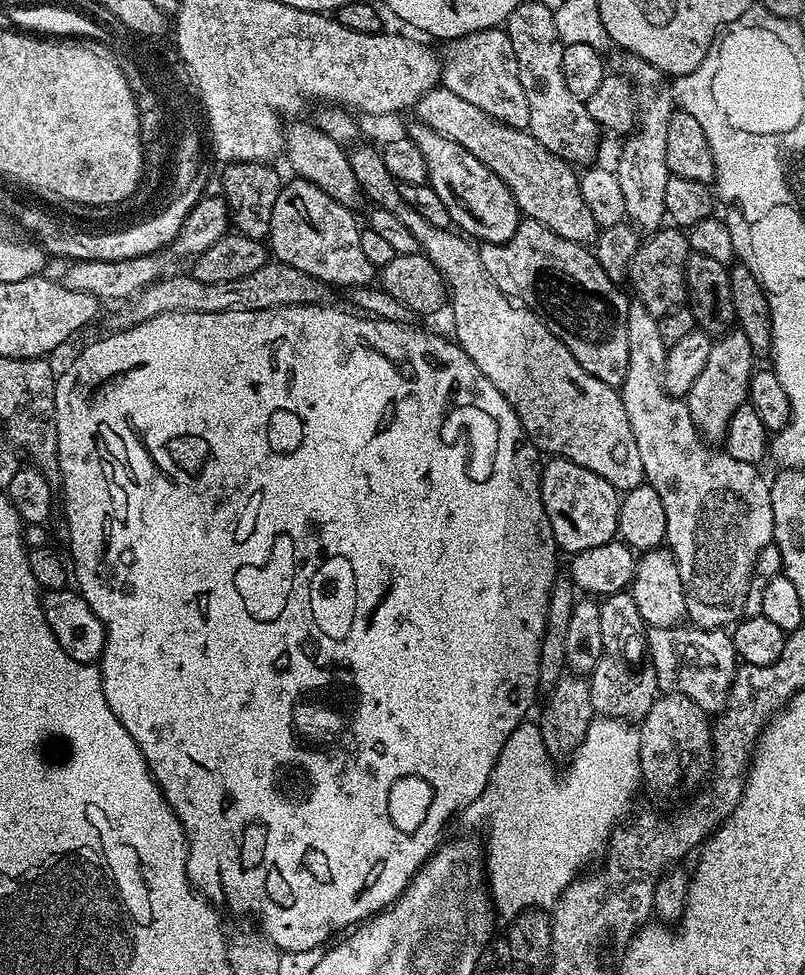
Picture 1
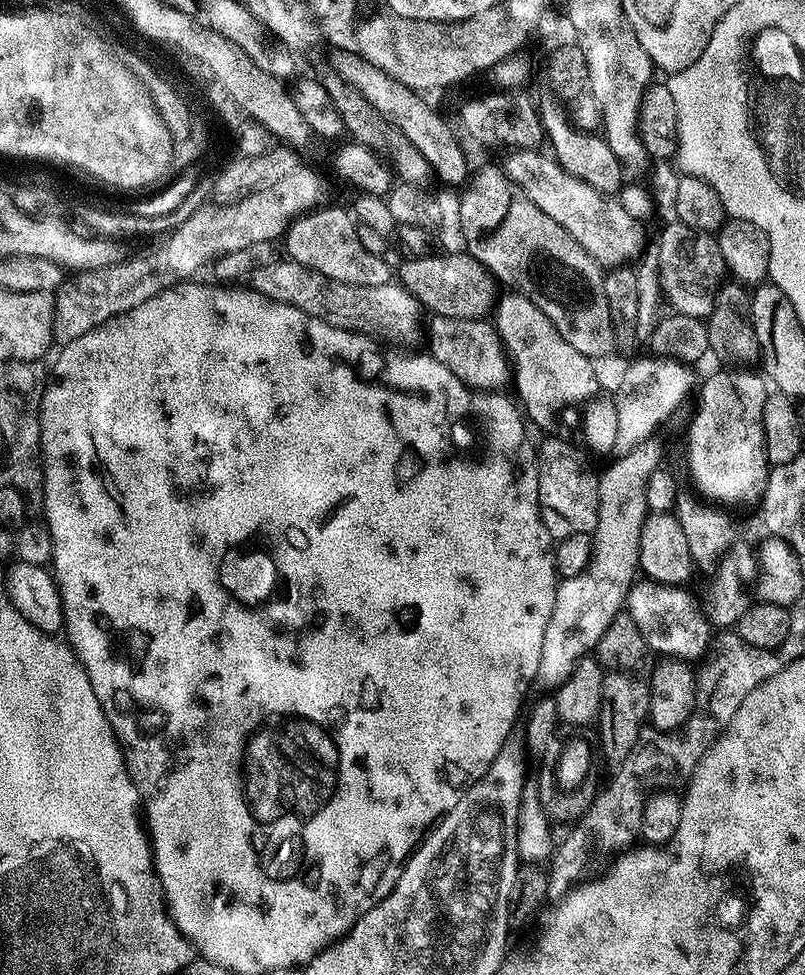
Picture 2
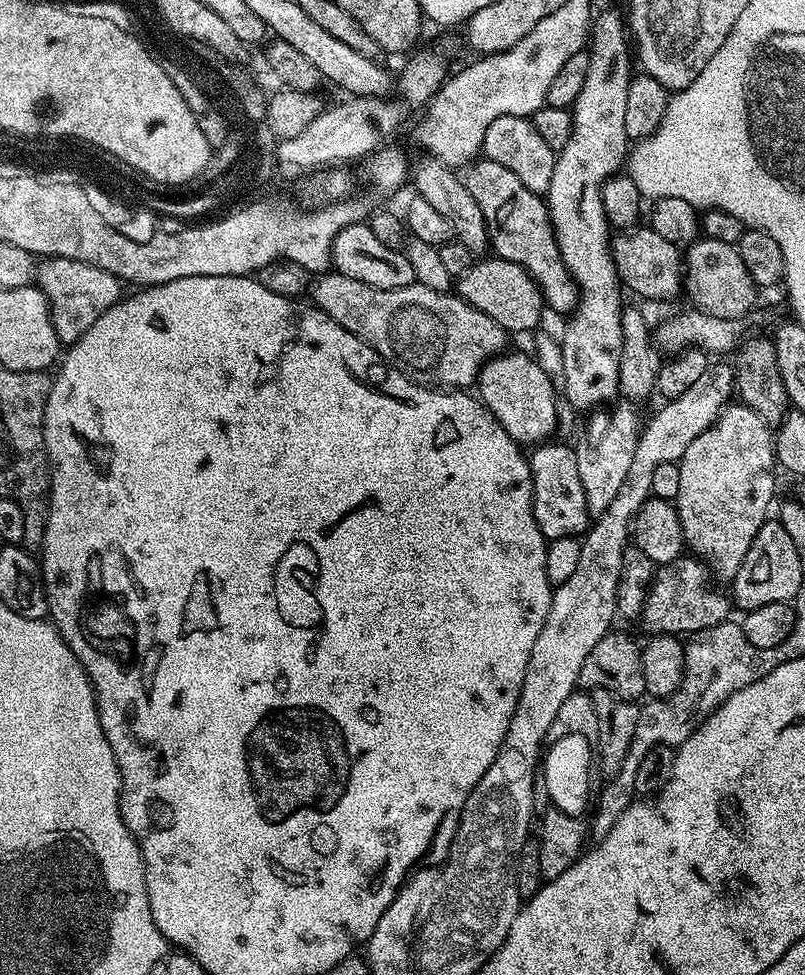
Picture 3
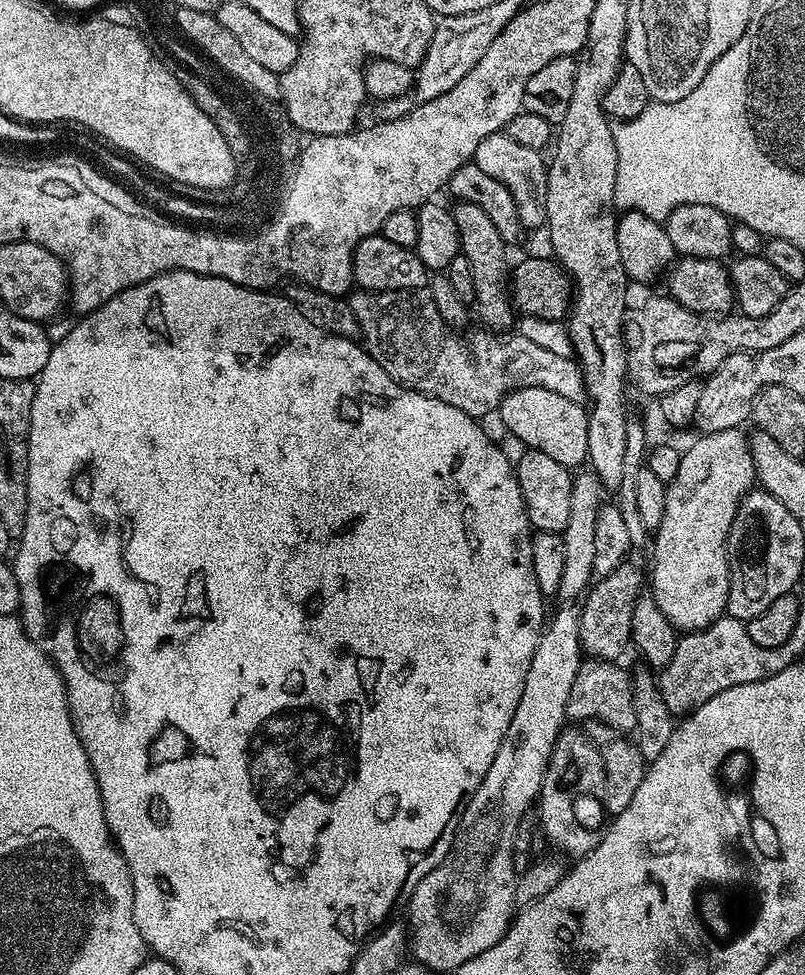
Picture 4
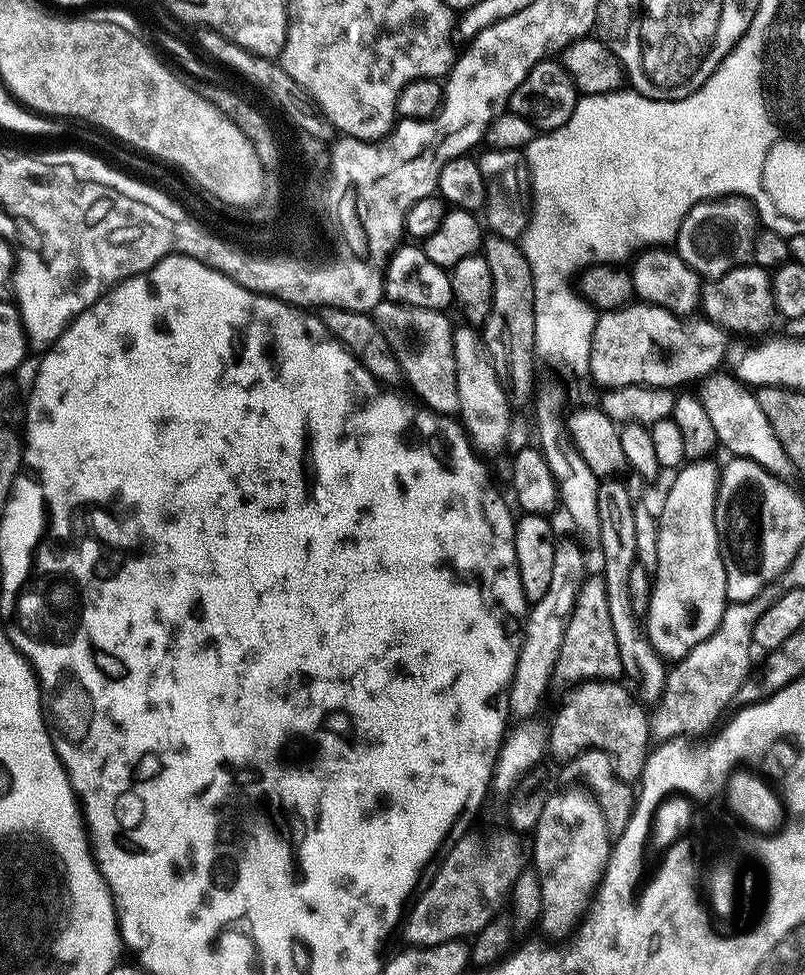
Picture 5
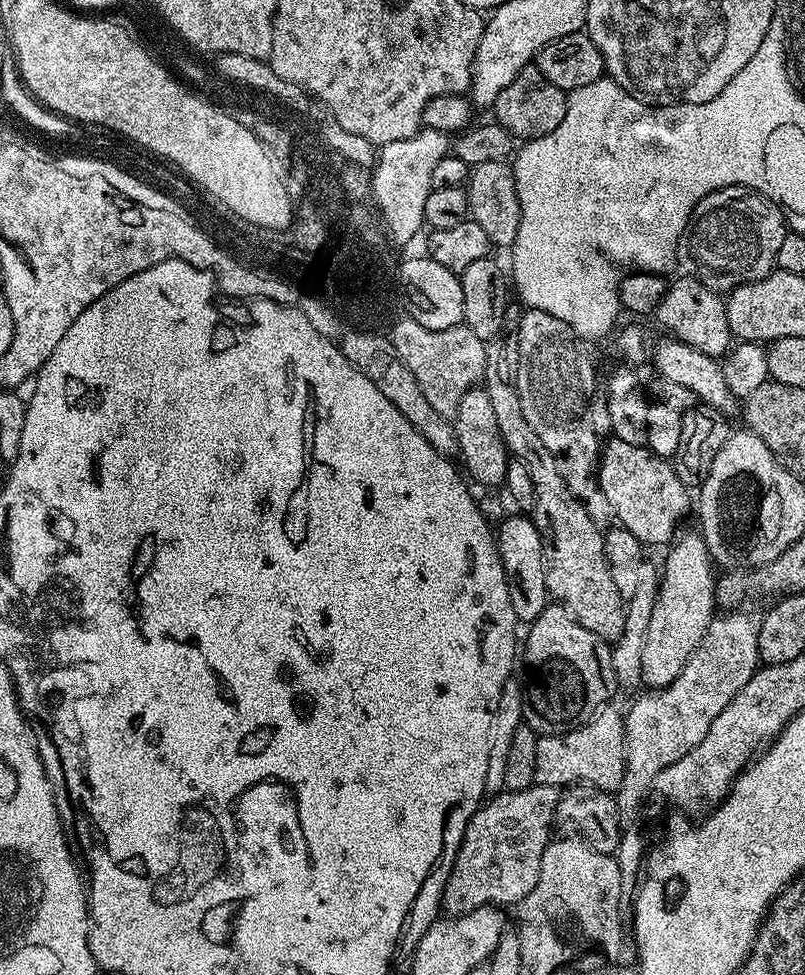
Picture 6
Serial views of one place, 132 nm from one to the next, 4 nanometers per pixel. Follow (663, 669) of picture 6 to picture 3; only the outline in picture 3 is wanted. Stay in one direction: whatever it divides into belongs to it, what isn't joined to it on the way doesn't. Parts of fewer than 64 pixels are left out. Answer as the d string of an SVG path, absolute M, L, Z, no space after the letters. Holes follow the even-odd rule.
M739 402L733 403L724 408L719 418L705 432L698 434L690 446L686 446L686 454L678 463L680 480L674 503L682 522L687 551L699 557L717 581L731 582L742 566L742 558L746 558L746 550L750 550L750 542L754 542L754 534L758 534L770 516L768 507L776 492L775 472L778 472L773 429L762 422L754 410L745 408Z

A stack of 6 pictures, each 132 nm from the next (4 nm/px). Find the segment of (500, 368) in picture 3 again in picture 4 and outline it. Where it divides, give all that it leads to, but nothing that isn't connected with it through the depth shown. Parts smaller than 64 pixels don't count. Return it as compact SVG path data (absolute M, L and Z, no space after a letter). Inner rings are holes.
M538 386L513 388L501 399L499 412L501 422L524 443L525 449L542 450L542 454L550 454L550 458L570 470L579 469L587 461L588 413L581 401L562 398L562 394L554 394L554 390Z

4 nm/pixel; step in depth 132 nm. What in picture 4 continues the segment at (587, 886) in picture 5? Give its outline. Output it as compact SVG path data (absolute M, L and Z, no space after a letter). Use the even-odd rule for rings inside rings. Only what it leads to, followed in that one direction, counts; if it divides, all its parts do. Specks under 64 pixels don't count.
M565 726L560 729L558 738L554 742L554 750L550 754L548 769L544 775L544 781L540 787L538 797L538 824L545 832L547 843L557 853L579 858L588 855L596 848L597 833L592 833L586 825L580 821L576 813L576 800L568 791L572 784L596 784L604 779L604 763L600 757L600 751L592 742L592 737L584 733L583 727Z

